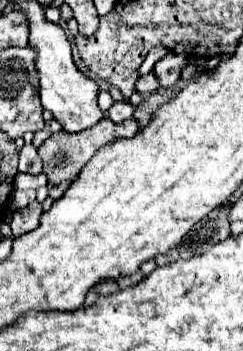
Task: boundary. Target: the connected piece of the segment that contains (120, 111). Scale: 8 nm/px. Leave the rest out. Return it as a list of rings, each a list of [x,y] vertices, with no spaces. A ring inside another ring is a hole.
[[[115,102],[115,104],[109,108],[107,116],[109,116],[113,122],[123,122],[123,120],[131,118],[133,112],[135,112],[135,106],[133,106],[131,102]]]

